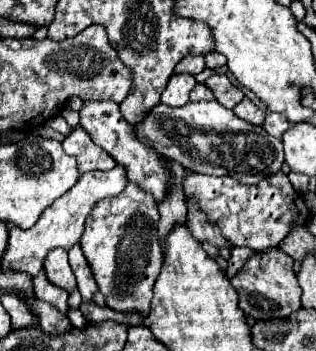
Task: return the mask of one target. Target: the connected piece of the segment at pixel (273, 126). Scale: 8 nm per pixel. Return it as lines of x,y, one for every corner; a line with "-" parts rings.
267,111
267,119
265,119
265,123
263,123
265,131
271,133
273,137
277,137
277,139
281,139
281,135
283,135
291,125
293,125
293,123
291,123
283,113
271,113
271,111

